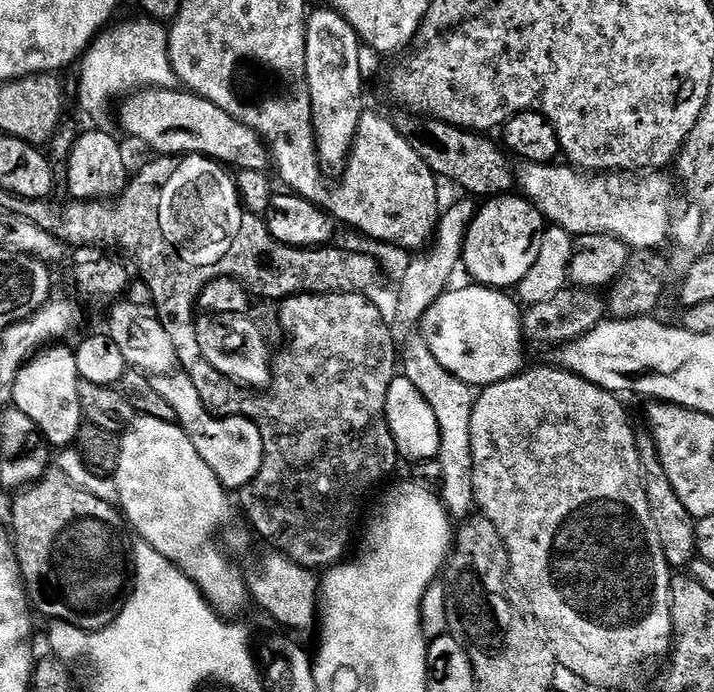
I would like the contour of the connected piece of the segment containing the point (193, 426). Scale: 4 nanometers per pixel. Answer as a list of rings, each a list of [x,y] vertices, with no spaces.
[[[186,374],[156,376],[154,383],[158,394],[162,394],[166,402],[170,402],[176,414],[175,421],[188,435],[190,442],[194,442],[194,450],[198,450],[202,462],[206,462],[206,466],[214,470],[214,474],[220,479],[224,488],[239,490],[258,475],[263,466],[266,439],[259,425],[245,416],[215,417],[206,410],[194,382]]]

